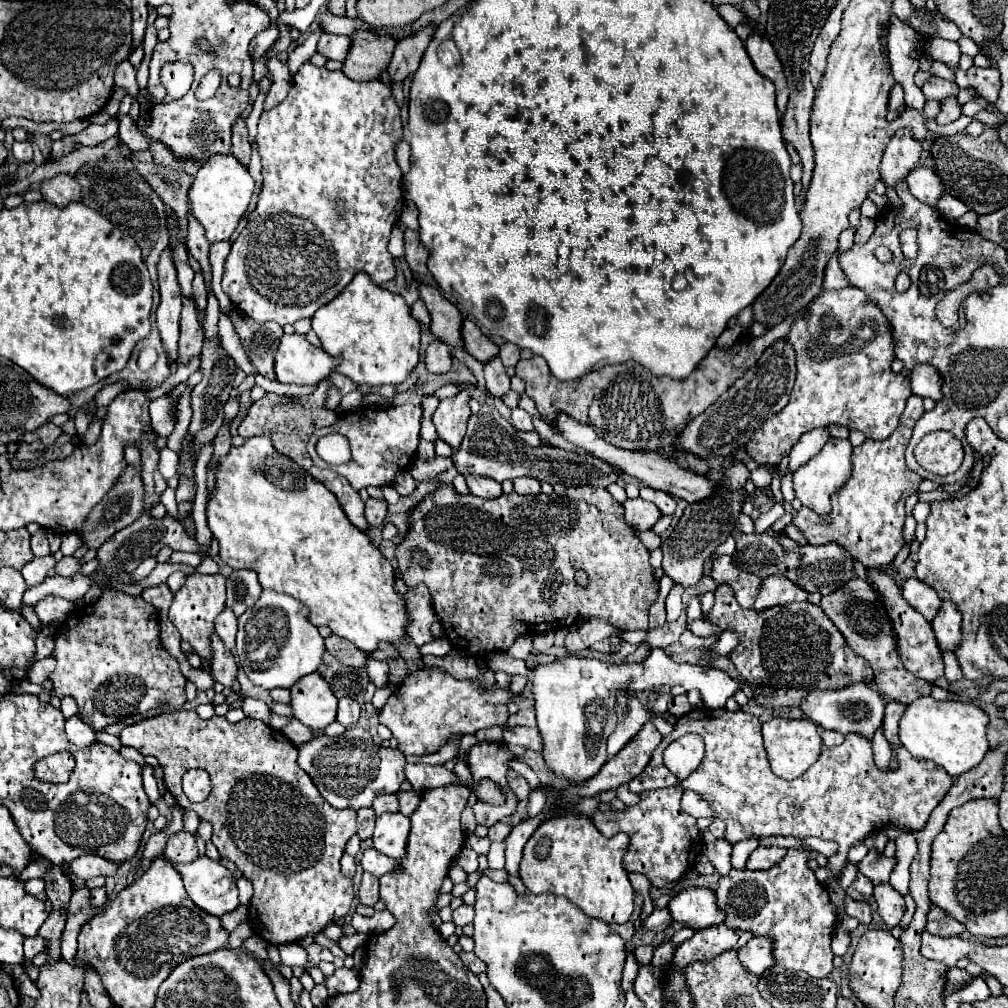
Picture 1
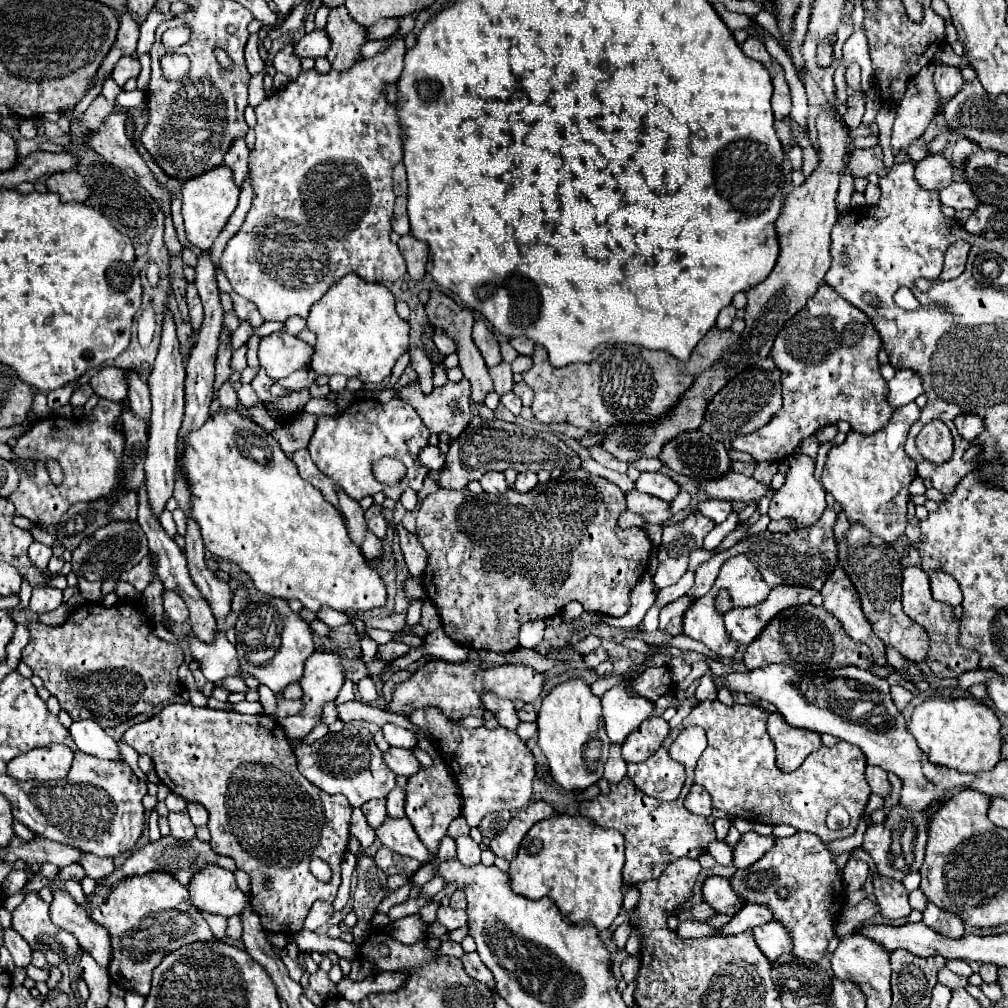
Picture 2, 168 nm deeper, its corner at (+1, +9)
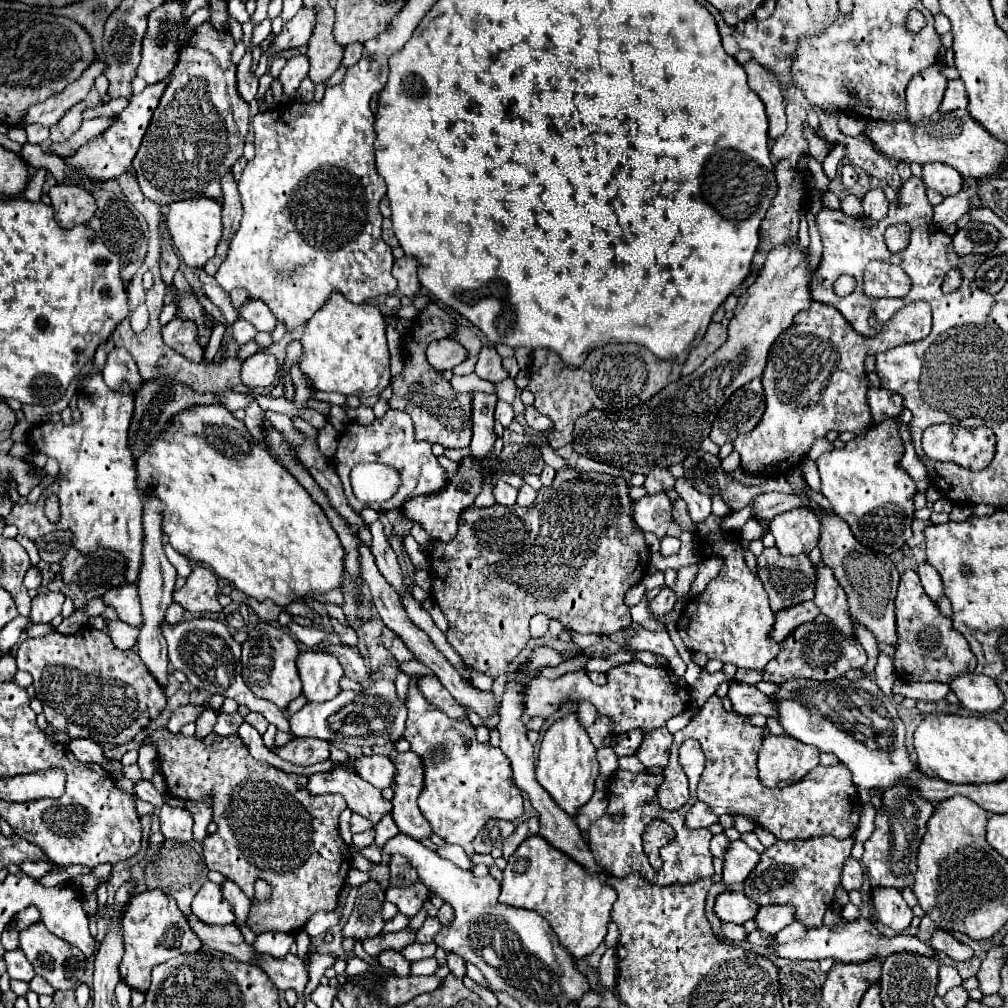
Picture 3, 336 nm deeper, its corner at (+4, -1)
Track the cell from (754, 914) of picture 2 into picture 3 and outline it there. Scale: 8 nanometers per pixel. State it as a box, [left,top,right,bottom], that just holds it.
[755,906,793,936]

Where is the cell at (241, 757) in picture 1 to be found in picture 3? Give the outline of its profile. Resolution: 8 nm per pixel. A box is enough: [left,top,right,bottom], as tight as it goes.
[143,728,351,934]

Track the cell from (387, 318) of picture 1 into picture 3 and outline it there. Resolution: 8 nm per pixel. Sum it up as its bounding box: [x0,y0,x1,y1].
[301,294,389,396]

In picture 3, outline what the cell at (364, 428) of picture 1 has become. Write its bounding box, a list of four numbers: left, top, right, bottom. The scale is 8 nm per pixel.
[333,410,449,512]

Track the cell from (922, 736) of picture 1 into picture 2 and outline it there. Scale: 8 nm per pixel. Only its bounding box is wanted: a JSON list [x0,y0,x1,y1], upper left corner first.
[908,696,1000,772]

